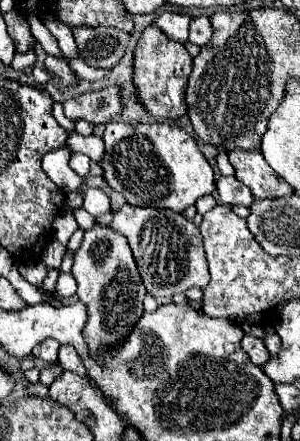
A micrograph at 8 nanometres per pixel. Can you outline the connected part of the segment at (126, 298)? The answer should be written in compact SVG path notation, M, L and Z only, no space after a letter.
M95 224L85 232L81 248L73 254L73 278L77 280L77 296L87 306L87 322L83 336L89 346L89 354L97 364L103 364L103 352L119 346L143 314L145 286L139 278L133 254L125 236L117 236L109 226Z

